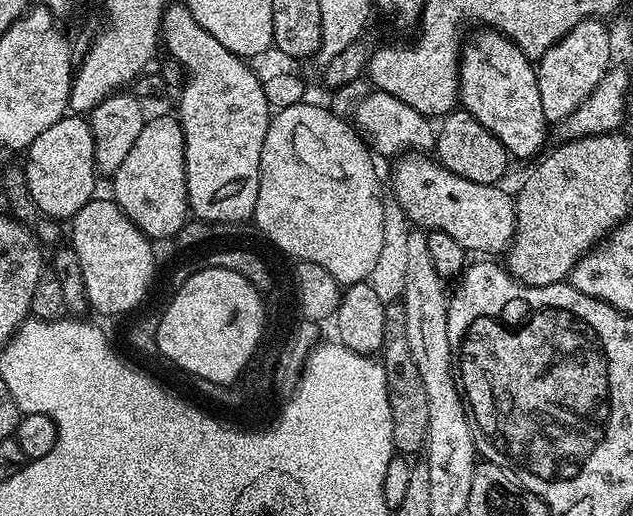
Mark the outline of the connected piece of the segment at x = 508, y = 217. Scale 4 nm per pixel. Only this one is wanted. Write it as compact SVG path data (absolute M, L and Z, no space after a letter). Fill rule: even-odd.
M407 153L402 156L394 164L389 180L389 187L395 190L393 195L394 202L399 203L401 209L407 215L408 219L412 221L418 228L426 229L427 231L444 231L449 233L449 237L453 237L453 241L457 241L457 245L461 245L464 251L474 253L479 257L495 257L495 254L506 252L507 248L511 246L511 239L515 236L515 200L510 194L506 195L502 191L502 186L493 183L478 183L477 181L465 181L465 177L457 177L457 173L447 170L442 163L436 161L430 154L427 153Z

